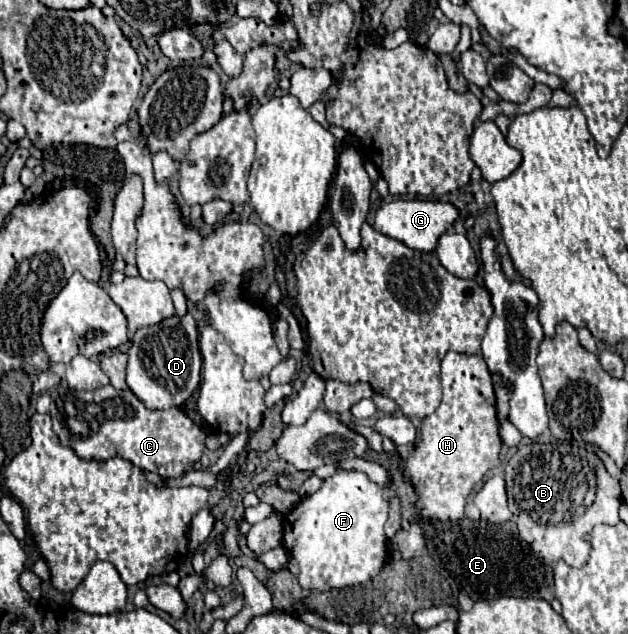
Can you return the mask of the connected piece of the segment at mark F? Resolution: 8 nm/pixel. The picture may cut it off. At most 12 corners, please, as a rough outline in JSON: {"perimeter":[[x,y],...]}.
{"perimeter":[[342,470],[284,516],[308,590],[388,556],[386,488]]}

